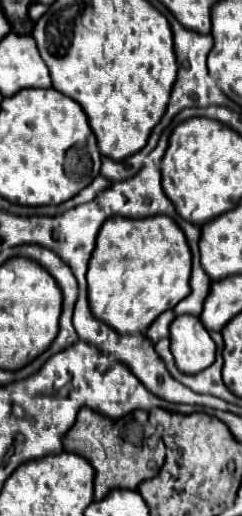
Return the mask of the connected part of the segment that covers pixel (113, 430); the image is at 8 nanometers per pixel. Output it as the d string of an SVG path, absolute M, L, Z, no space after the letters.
M80 408L76 424L66 432L62 438L66 452L76 452L90 460L92 468L96 470L94 478L94 500L102 500L110 490L114 488L128 488L136 490L138 484L152 476L152 466L148 468L148 462L154 460L154 448L146 444L150 412L136 410L120 420L110 420L92 408Z

